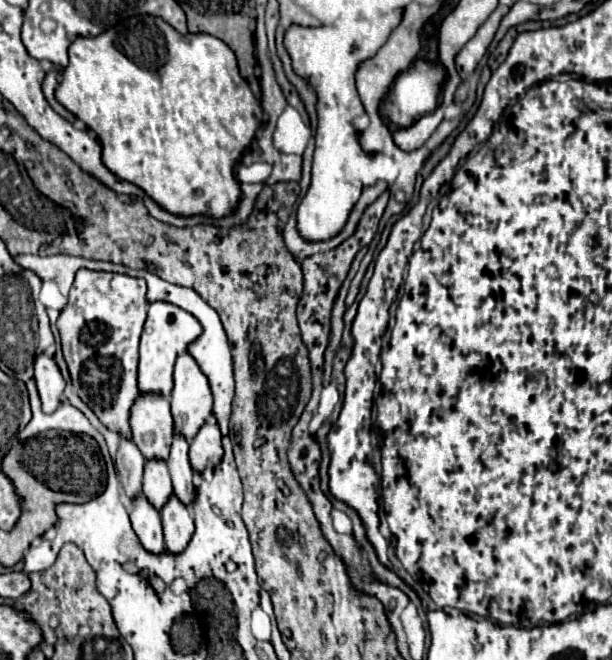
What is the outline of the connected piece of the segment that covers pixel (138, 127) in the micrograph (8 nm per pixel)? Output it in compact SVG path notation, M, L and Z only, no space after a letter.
M134 16L134 18L126 20L124 24L118 24L116 28L106 30L104 34L100 34L96 38L76 38L72 42L68 54L70 54L70 64L62 72L62 82L56 88L56 98L76 118L80 118L90 130L96 132L96 138L100 140L100 146L102 146L102 162L112 174L116 174L120 180L132 182L138 188L142 188L160 208L164 208L166 212L170 212L174 216L198 216L198 214L202 214L202 216L212 216L212 218L226 218L226 216L234 214L234 210L242 198L240 182L236 180L234 168L240 162L244 150L252 144L256 130L260 128L262 106L254 98L248 82L240 76L234 52L222 40L218 40L210 34L186 34L186 36L182 36L176 30L172 30L172 26L168 26L162 18Z

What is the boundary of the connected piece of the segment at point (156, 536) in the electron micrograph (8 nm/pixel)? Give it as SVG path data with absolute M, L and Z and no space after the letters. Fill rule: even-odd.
M144 496L136 498L136 502L130 510L130 522L146 552L156 554L156 556L164 554L166 546L164 546L164 538L162 538L160 514L156 510L152 510L150 502Z

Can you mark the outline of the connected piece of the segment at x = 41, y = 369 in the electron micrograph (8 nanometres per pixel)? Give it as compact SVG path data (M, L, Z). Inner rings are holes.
M40 354L34 366L36 366L34 380L36 380L38 396L42 402L42 410L46 414L52 414L62 402L62 392L64 392L66 382L52 358L46 358L44 354Z

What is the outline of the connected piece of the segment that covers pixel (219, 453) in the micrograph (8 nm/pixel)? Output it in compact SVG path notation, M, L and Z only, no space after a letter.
M210 416L200 428L196 438L190 442L190 464L194 472L204 472L206 468L216 468L222 462L224 450L220 440L220 428L216 418Z

